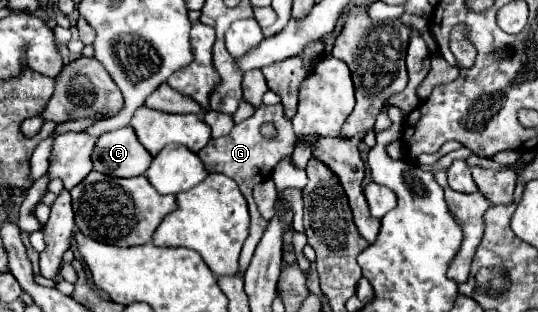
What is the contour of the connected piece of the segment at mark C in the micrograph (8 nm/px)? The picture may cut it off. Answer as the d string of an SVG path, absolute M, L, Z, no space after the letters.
M130 126L102 134L92 152L94 170L106 176L140 176L148 170L150 162L152 156L136 140L136 134Z

